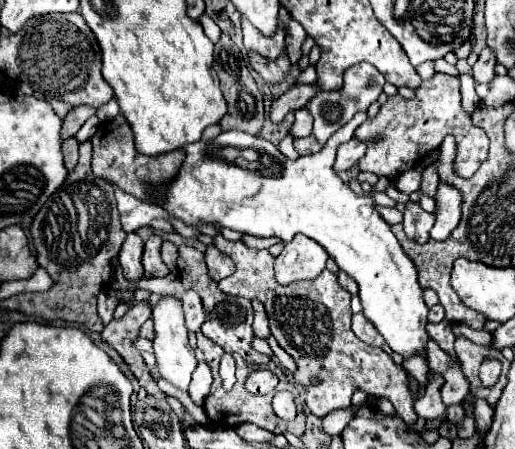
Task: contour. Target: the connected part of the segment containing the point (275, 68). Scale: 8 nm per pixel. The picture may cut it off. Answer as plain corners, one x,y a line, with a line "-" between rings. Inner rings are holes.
249,53
249,61
253,69
269,83
279,83
289,73
289,59
285,53
281,53
275,61
267,61
267,57
261,57
259,53

